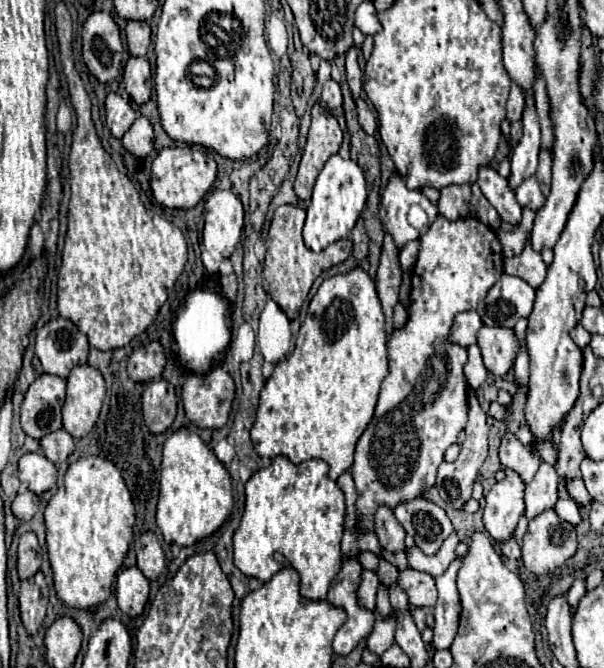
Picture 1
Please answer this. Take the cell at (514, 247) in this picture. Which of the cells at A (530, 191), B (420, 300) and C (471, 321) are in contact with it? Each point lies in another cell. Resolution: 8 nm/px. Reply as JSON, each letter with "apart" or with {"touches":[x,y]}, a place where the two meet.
{"A":{"touches":[529,209]},"B":{"touches":[499,244]},"C":"apart"}

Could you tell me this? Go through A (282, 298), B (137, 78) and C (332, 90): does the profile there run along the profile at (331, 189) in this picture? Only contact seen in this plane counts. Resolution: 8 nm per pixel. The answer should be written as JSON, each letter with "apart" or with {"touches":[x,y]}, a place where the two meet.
{"A":{"touches":[305,243]},"B":"apart","C":"apart"}

